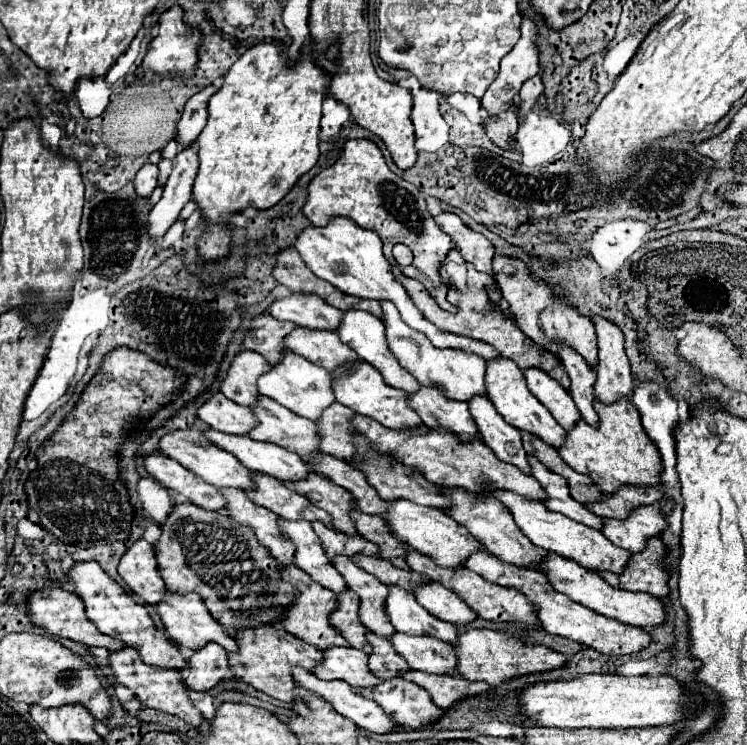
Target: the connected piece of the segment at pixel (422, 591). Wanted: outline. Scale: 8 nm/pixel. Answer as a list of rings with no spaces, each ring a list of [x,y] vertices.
[[[439,582],[419,586],[419,590],[415,590],[415,598],[427,612],[455,626],[477,620],[477,614],[455,592],[443,588]]]

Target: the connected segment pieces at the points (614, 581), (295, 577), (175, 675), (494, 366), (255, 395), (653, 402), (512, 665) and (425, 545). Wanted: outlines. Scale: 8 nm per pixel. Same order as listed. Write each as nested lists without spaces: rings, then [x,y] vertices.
[[[651,538],[643,552],[631,554],[627,570],[623,574],[603,572],[601,576],[611,582],[611,586],[629,592],[647,592],[657,598],[669,594],[669,568],[663,566],[667,548],[661,538]]]
[[[287,566],[287,568],[281,568],[281,576],[285,582],[293,584],[299,588],[299,596],[295,600],[293,606],[289,606],[289,610],[285,612],[279,628],[285,628],[287,632],[295,634],[297,638],[303,638],[303,642],[311,642],[317,650],[327,650],[331,646],[349,646],[347,640],[331,626],[329,622],[329,616],[331,616],[331,610],[335,610],[337,606],[337,594],[319,586],[315,580],[311,580],[301,568],[297,566]]]
[[[123,648],[121,652],[111,652],[109,662],[111,662],[111,670],[115,674],[115,680],[119,684],[131,688],[135,692],[135,696],[141,700],[141,704],[145,704],[145,706],[149,704],[147,708],[179,716],[193,728],[199,728],[199,724],[203,722],[203,714],[189,700],[189,688],[185,686],[183,674],[179,670],[163,670],[163,668],[147,666],[135,648]]]
[[[507,358],[487,362],[487,392],[489,392],[489,400],[493,402],[495,410],[511,426],[515,426],[523,432],[535,434],[537,438],[541,438],[545,444],[549,444],[553,448],[561,448],[565,444],[565,430],[553,420],[549,410],[535,396],[531,396],[531,392],[527,390],[527,384],[525,384],[525,376],[515,366],[515,362],[511,362]]]
[[[243,350],[233,360],[229,374],[221,384],[221,392],[229,400],[251,408],[259,400],[259,390],[257,390],[259,374],[267,372],[269,368],[271,368],[271,364],[261,354],[255,354],[251,350]]]
[[[641,382],[641,384],[635,386],[633,404],[635,404],[637,410],[641,412],[641,420],[643,420],[643,426],[645,426],[645,430],[647,430],[649,438],[655,442],[655,446],[657,446],[659,452],[661,452],[661,458],[663,458],[661,484],[663,484],[663,486],[679,484],[677,470],[675,470],[677,456],[675,456],[675,438],[673,438],[673,428],[675,428],[675,424],[679,422],[677,400],[675,400],[667,390],[663,390],[663,386],[659,386],[659,384],[655,384],[655,382]]]
[[[467,630],[459,634],[459,644],[453,648],[459,656],[459,666],[457,666],[459,674],[469,682],[483,680],[491,686],[501,686],[511,678],[519,678],[527,674],[557,670],[567,664],[567,656],[553,652],[547,646],[525,646],[513,636],[505,632],[493,632],[493,630]]]
[[[395,500],[395,502],[389,502],[385,520],[399,540],[407,542],[413,550],[427,554],[429,558],[433,558],[433,562],[437,562],[437,566],[443,566],[443,568],[451,568],[451,570],[465,568],[463,562],[467,562],[469,554],[473,554],[475,550],[485,550],[485,546],[479,540],[475,540],[465,526],[457,524],[449,514],[437,508],[419,506],[409,500]]]

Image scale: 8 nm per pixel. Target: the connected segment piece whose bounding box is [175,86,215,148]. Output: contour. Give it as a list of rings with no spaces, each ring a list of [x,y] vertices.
[[[207,86],[205,90],[201,90],[193,98],[189,98],[189,102],[185,104],[185,112],[177,124],[177,136],[175,136],[175,140],[183,148],[191,146],[191,142],[195,142],[197,136],[201,134],[201,130],[205,128],[207,102],[213,94],[215,94],[215,86]]]

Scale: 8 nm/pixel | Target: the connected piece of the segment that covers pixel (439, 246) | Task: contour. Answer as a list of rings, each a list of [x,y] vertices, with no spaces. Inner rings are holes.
[[[349,140],[343,148],[341,158],[331,166],[321,170],[309,184],[307,204],[303,214],[315,226],[327,226],[335,216],[345,216],[357,222],[361,228],[373,230],[383,242],[383,252],[391,264],[395,264],[391,248],[395,244],[405,244],[413,252],[413,262],[405,266],[405,276],[419,280],[427,292],[437,300],[437,304],[447,312],[457,312],[459,308],[445,300],[447,286],[439,276],[439,266],[451,250],[451,238],[435,224],[427,210],[425,194],[417,186],[405,182],[389,170],[379,146],[371,140]]]

